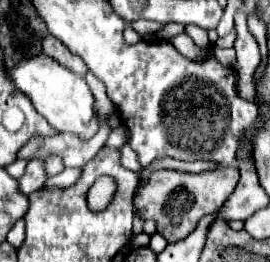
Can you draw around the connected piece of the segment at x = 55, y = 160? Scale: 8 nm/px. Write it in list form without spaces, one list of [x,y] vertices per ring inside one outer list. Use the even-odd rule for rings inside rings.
[[[50,155],[45,160],[45,171],[49,177],[60,173],[64,169],[62,158],[58,155]]]

